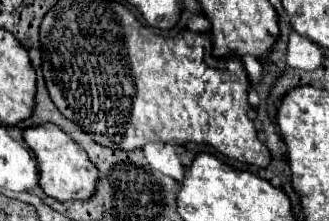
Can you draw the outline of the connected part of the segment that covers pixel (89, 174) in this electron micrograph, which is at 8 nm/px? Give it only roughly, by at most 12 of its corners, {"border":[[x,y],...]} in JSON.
{"border":[[52,123],[22,137],[38,159],[38,185],[58,201],[94,193],[98,169]]}

